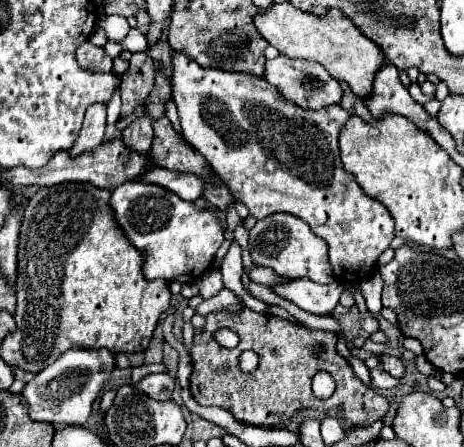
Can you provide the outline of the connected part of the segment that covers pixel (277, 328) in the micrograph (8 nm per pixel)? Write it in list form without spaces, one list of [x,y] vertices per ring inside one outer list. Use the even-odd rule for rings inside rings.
[[[248,307],[242,309],[242,313],[232,315],[226,311],[220,313],[210,313],[206,315],[206,325],[202,329],[202,333],[198,333],[198,337],[194,337],[192,341],[192,349],[190,349],[190,357],[194,363],[194,373],[190,379],[190,393],[196,399],[196,403],[204,405],[204,407],[222,407],[226,411],[230,411],[234,415],[236,421],[242,421],[246,425],[256,425],[256,427],[272,427],[278,423],[284,423],[290,415],[294,415],[300,409],[320,409],[324,413],[328,413],[332,407],[342,407],[342,419],[348,425],[354,427],[366,427],[370,423],[374,423],[376,419],[380,419],[386,411],[388,411],[388,401],[378,395],[376,391],[370,391],[352,371],[352,367],[348,365],[348,361],[344,357],[338,355],[336,351],[336,335],[328,333],[328,331],[312,331],[312,329],[304,329],[298,325],[292,325],[290,321],[284,321],[276,315],[262,315],[256,311],[250,311]],[[228,327],[232,331],[236,331],[240,335],[240,345],[236,349],[224,349],[220,347],[212,333]],[[242,351],[254,351],[260,357],[258,367],[252,373],[244,373],[238,367],[238,357]],[[220,363],[230,363],[230,369],[226,373],[218,371]],[[318,371],[328,371],[332,373],[332,377],[336,379],[336,391],[332,397],[328,399],[318,399],[312,393],[312,377]]]

